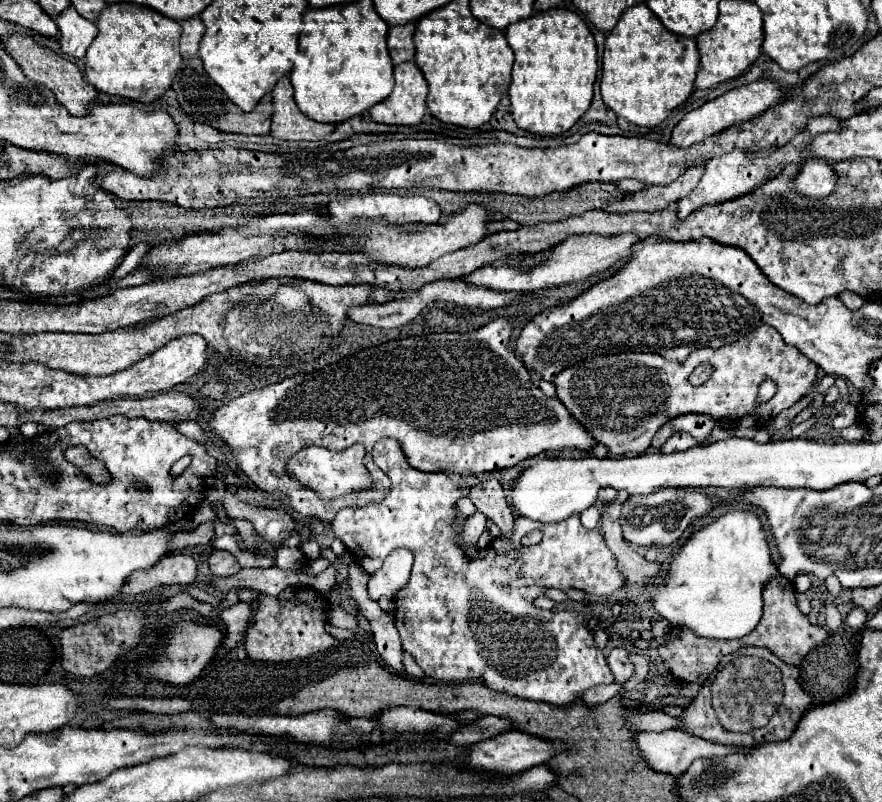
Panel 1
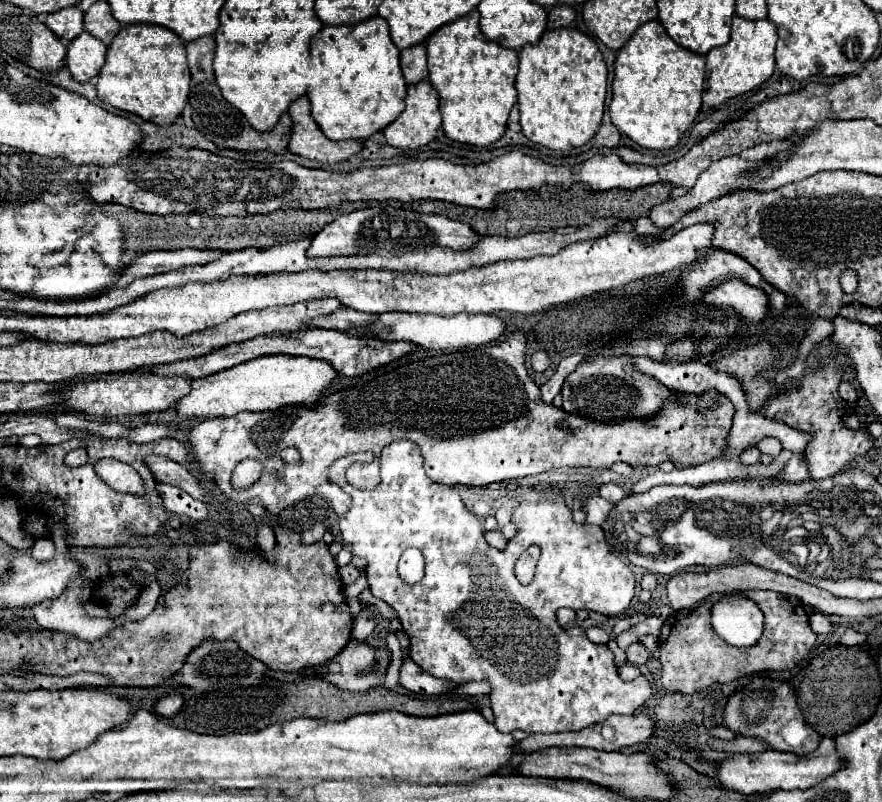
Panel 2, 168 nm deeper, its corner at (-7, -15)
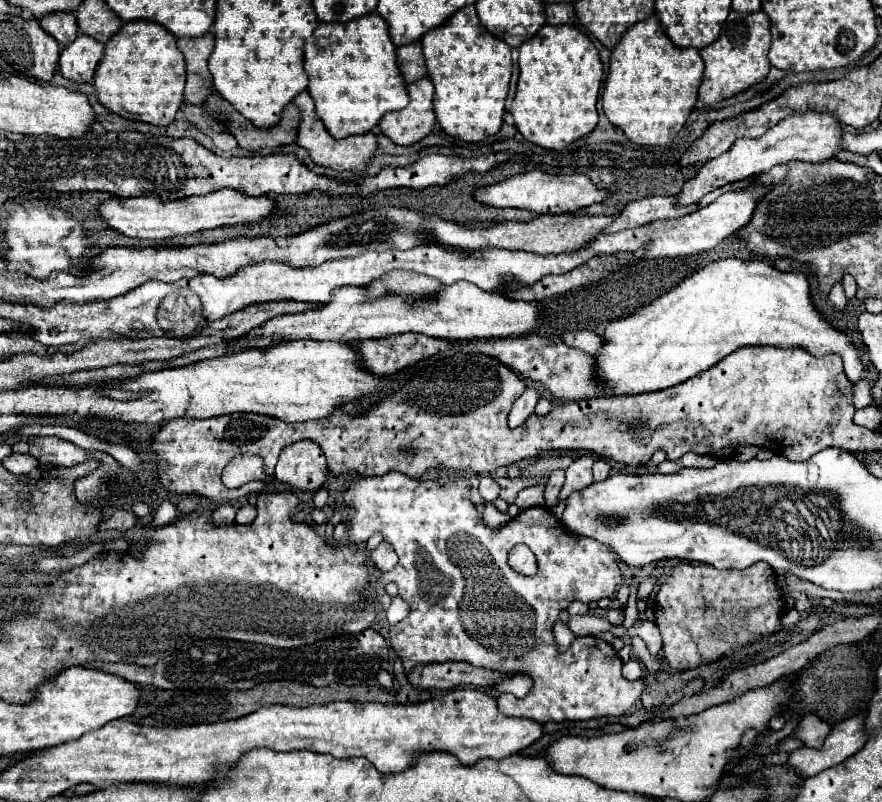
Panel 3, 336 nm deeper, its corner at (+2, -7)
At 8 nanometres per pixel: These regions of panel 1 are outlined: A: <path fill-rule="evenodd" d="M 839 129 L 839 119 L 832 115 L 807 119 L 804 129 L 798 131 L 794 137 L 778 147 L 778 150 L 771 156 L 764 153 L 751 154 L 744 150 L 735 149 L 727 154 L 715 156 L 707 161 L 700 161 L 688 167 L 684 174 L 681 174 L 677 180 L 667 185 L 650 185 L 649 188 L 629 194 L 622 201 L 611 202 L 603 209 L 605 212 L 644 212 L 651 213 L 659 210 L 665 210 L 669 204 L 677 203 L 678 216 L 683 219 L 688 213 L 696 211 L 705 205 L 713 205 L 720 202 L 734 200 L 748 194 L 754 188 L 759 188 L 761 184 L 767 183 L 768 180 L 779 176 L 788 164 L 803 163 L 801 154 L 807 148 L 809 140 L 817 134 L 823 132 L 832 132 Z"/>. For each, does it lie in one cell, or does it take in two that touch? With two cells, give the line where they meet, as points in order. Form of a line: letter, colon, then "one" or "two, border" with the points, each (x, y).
A: two, border (706, 161), (703, 173), (697, 183), (677, 203)

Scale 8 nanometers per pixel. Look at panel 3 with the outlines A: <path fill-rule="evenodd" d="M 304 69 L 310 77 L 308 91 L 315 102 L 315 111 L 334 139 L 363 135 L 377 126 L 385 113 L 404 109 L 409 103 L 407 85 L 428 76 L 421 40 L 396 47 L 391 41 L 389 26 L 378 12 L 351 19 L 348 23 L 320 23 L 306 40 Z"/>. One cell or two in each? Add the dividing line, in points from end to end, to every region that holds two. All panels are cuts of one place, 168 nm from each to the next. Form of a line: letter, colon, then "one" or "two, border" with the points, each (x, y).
A: two, border (397, 48), (396, 63), (403, 80), (407, 84)

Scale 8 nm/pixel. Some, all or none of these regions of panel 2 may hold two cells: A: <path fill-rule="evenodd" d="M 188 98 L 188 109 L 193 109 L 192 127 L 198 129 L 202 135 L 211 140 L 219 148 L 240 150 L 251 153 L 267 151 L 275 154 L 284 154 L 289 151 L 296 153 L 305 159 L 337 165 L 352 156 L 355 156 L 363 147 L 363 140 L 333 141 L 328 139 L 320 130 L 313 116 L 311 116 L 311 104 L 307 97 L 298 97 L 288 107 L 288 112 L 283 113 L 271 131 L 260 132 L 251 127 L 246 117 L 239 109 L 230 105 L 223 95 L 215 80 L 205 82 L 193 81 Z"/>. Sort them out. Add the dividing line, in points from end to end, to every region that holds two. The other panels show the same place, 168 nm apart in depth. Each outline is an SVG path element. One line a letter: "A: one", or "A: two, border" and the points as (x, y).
A: two, border (288, 111), (292, 123), (286, 147), (288, 150)

